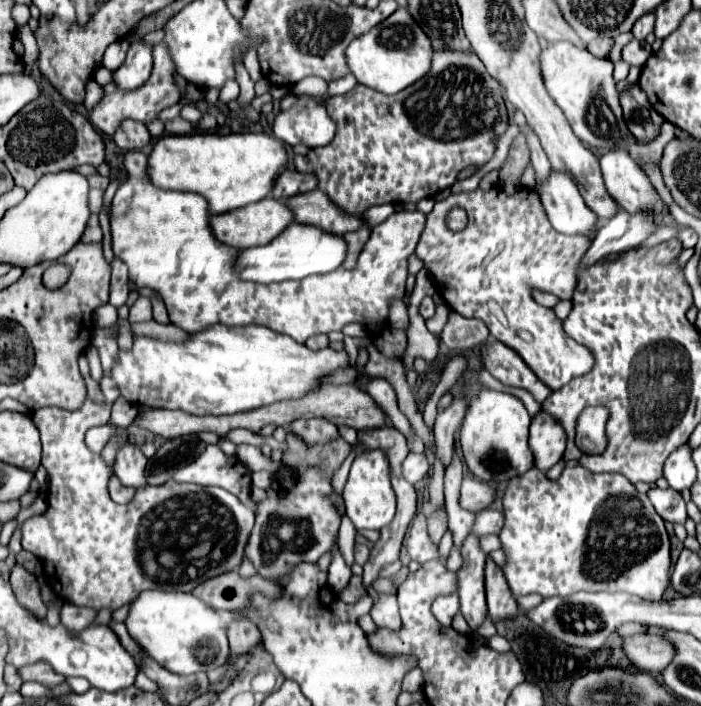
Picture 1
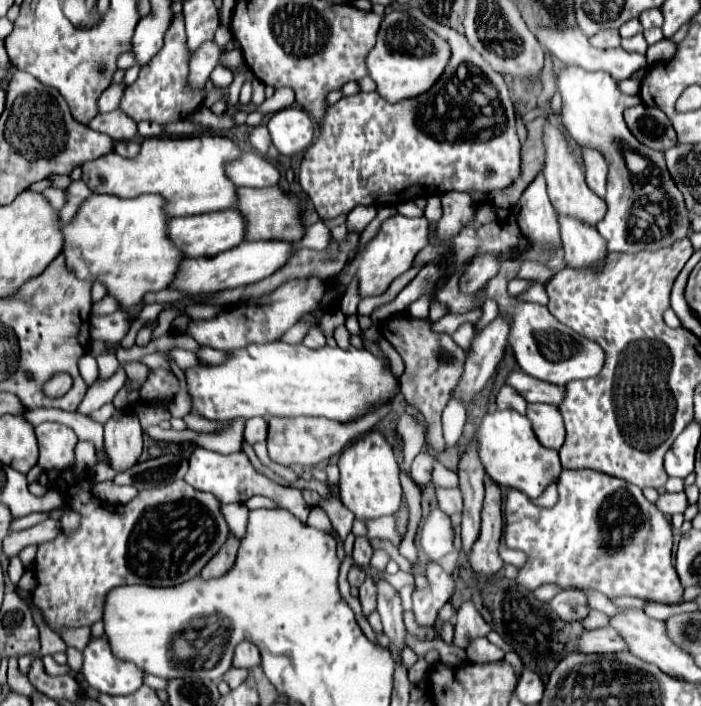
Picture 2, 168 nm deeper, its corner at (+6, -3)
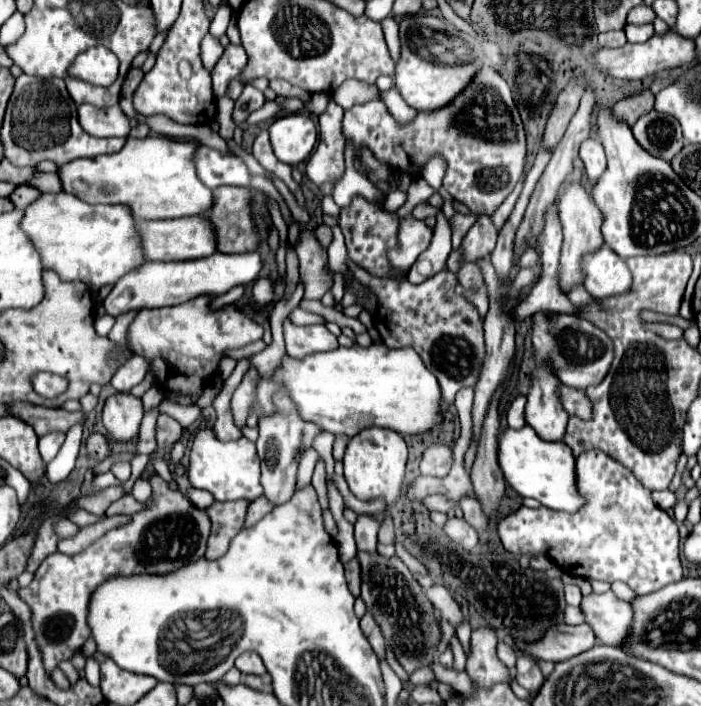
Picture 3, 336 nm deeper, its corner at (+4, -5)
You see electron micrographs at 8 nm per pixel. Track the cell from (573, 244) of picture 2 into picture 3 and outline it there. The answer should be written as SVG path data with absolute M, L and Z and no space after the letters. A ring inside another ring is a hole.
M607 245L583 259L583 273L585 289L597 299L623 295L631 291L633 285L633 277L627 263Z

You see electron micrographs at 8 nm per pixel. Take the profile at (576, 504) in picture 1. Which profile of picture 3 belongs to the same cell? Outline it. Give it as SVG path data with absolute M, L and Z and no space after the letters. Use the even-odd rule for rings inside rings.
M583 451L577 457L577 485L579 491L585 495L587 505L577 513L561 513L551 511L545 507L529 509L521 507L517 513L505 517L499 523L499 537L507 551L511 553L543 553L553 559L563 571L585 577L585 579L599 579L599 581L623 581L627 583L637 595L653 593L669 583L675 583L683 577L681 561L679 561L679 531L675 521L659 509L653 499L651 491L637 483L637 477L609 457L603 451Z

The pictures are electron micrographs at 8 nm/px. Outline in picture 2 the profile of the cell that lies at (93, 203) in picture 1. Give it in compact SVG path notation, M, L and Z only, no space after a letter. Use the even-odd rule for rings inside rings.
M51 187L51 189L45 189L43 193L47 193L47 197L49 197L49 201L55 205L55 209L63 209L63 205L67 203L67 191L65 191L65 189Z

